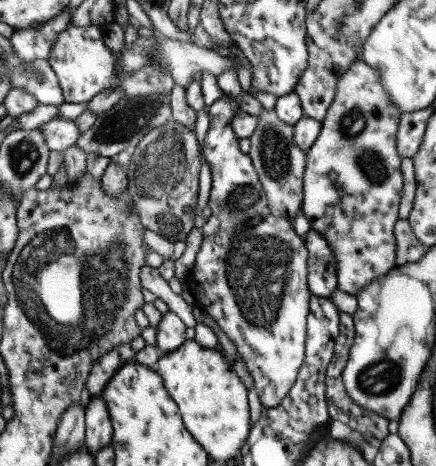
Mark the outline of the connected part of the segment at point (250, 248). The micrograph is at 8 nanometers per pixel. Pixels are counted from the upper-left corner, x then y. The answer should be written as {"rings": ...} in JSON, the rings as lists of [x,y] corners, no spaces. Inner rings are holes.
{"rings":[[[222,94],[207,108],[209,127],[202,153],[211,174],[207,203],[211,213],[201,226],[202,241],[195,254],[189,283],[204,301],[203,311],[212,317],[232,341],[240,360],[246,366],[246,372],[254,380],[254,392],[260,405],[274,408],[290,390],[303,361],[305,320],[312,295],[307,287],[307,250],[305,242],[295,233],[293,226],[270,212],[251,158],[238,149],[238,138],[230,126],[231,116],[240,111],[237,100]],[[252,217],[258,217],[259,222],[248,225]]]}

